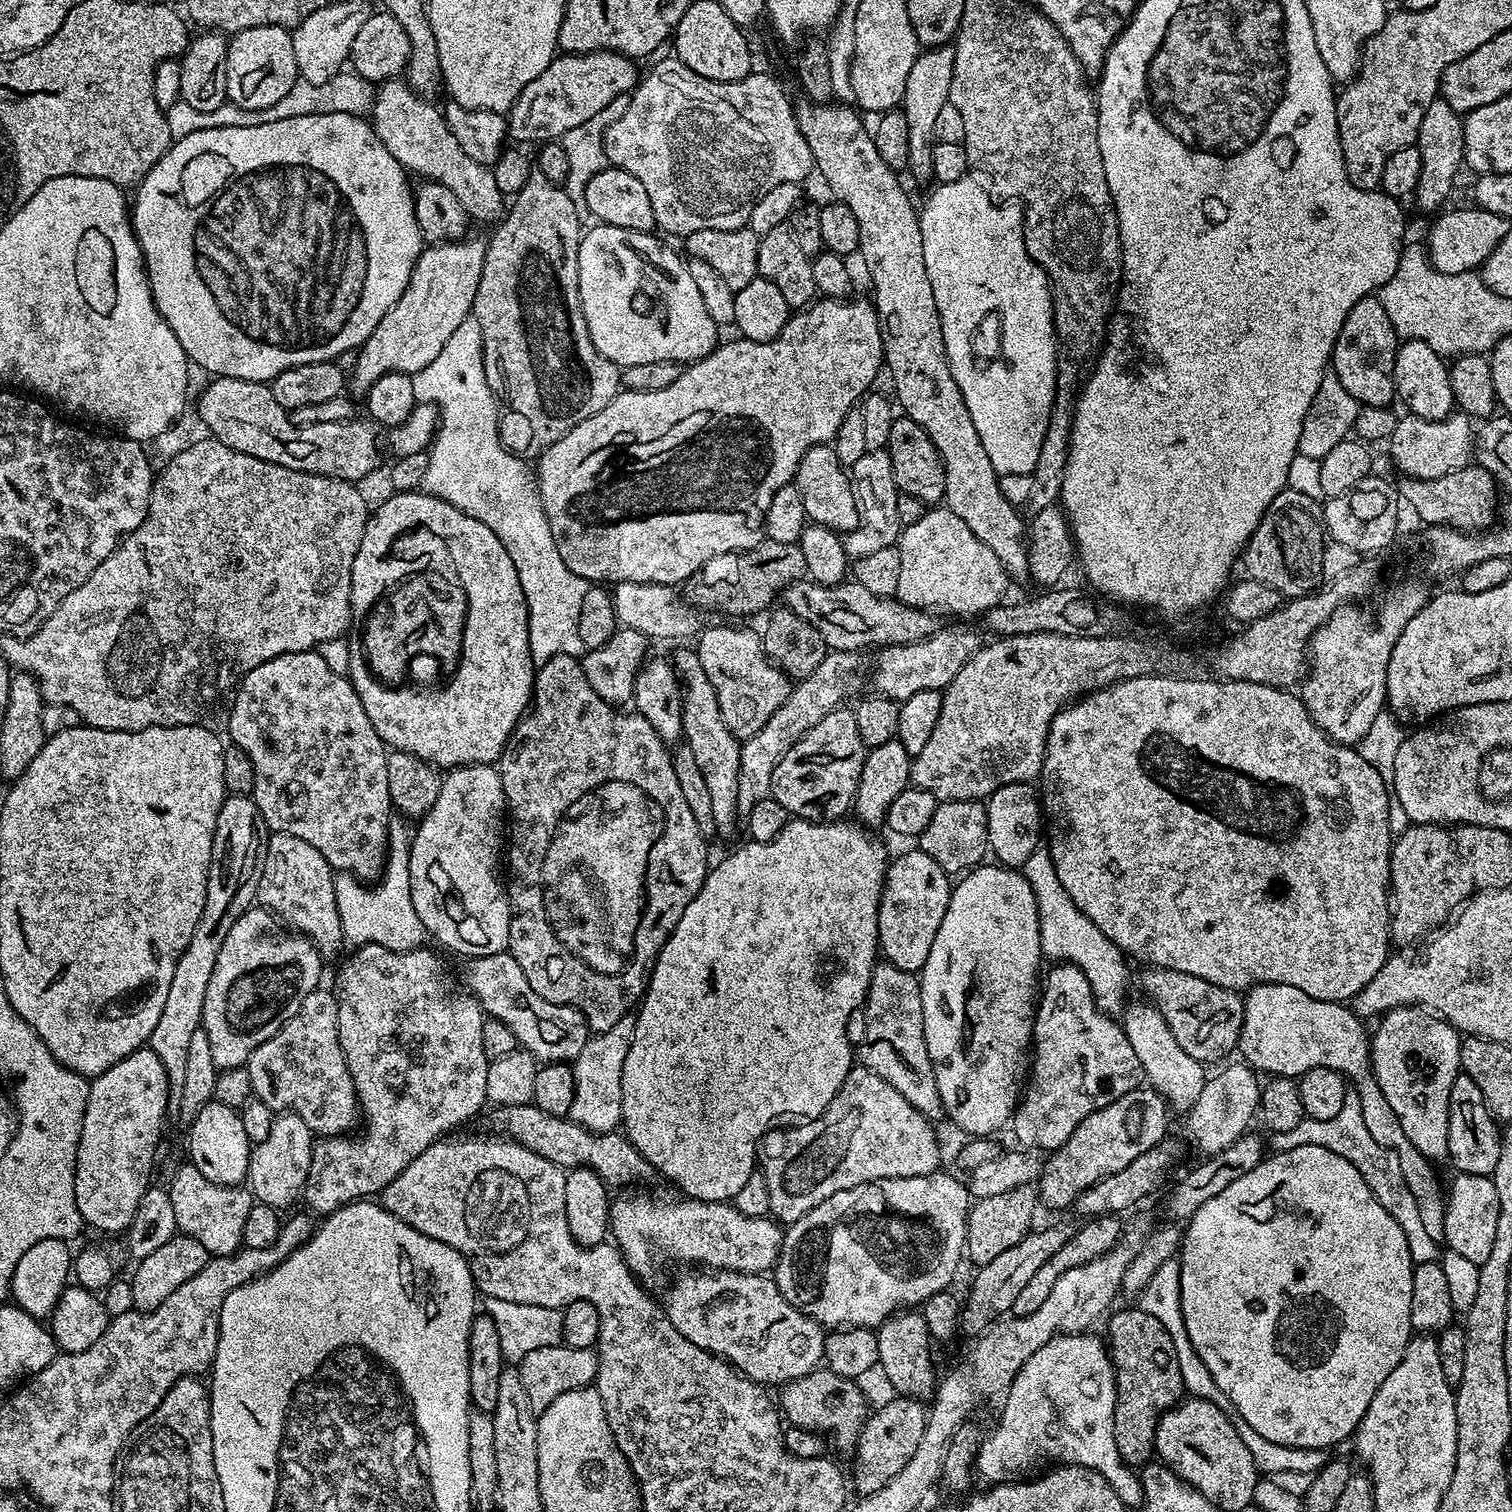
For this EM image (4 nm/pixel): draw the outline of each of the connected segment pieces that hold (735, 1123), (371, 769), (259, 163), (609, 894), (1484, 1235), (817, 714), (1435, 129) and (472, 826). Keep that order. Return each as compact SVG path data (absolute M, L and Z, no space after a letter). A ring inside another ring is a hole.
M792 818L789 819L788 825L782 830L782 834L778 834L778 838L774 838L770 842L762 842L761 844L744 842L744 845L737 852L730 853L717 868L715 865L709 871L708 877L704 879L704 885L698 890L698 894L692 899L690 906L686 906L686 910L678 922L678 926L674 926L674 930L668 936L668 941L660 947L660 953L656 956L656 962L652 966L648 981L648 991L644 993L644 999L640 1001L638 1011L635 1013L636 1025L634 1026L634 1034L632 1040L629 1042L626 1062L623 1063L621 1096L622 1131L628 1137L628 1141L651 1162L657 1173L661 1177L665 1176L666 1179L673 1180L684 1191L681 1193L685 1197L693 1200L719 1200L721 1202L728 1202L735 1198L738 1190L742 1190L742 1185L746 1182L746 1178L750 1178L750 1174L757 1167L758 1156L756 1160L756 1147L759 1146L760 1139L764 1136L764 1131L779 1116L800 1116L796 1118L803 1118L805 1121L818 1119L826 1110L826 1106L830 1106L834 1094L838 1094L842 1082L846 1082L846 1074L854 1067L854 1044L848 1041L848 1019L855 1012L859 1013L864 1001L867 1000L870 978L878 963L878 945L880 942L878 938L878 906L880 905L880 895L884 889L884 876L888 872L890 855L888 856L887 850L872 837L875 835L869 829L856 822L851 822L852 824L848 823L833 822L830 824L815 824L809 820Z
M319 651L283 652L278 658L270 658L270 662L262 662L262 666L254 666L254 670L243 673L244 680L235 689L236 697L232 700L232 709L228 712L228 736L235 747L240 748L250 758L254 766L254 790L250 794L258 806L264 823L272 832L294 834L294 838L302 838L302 842L310 842L322 858L340 874L351 874L361 882L379 881L388 859L388 821L393 811L390 798L390 782L386 778L386 762L389 749L383 738L374 730L370 718L366 718L366 710L362 706L362 698L354 690L352 681L347 675L335 673L327 666Z
M346 113L310 114L302 118L282 118L281 120L275 120L269 124L259 124L258 126L234 126L233 128L198 130L194 134L186 134L186 138L175 141L172 147L168 149L167 154L152 167L150 174L146 174L146 178L140 181L135 189L135 192L137 191L136 201L134 199L131 201L130 215L132 229L136 232L136 241L140 244L140 249L144 255L144 269L148 271L148 281L150 282L150 290L152 291L154 302L158 306L162 318L166 318L170 330L174 330L174 334L178 334L178 342L182 342L182 350L186 350L188 358L204 366L206 370L211 372L213 377L270 382L275 376L282 374L282 370L290 370L290 366L302 366L306 362L334 360L344 350L359 350L366 342L366 338L370 338L370 334L374 334L378 322L382 322L382 318L391 310L394 302L398 302L398 298L402 298L402 294L410 282L410 274L418 262L420 253L426 247L424 234L420 231L418 218L416 217L414 188L413 185L408 185L408 179L410 179L409 173L400 165L398 158L394 158L394 154L390 154L390 150L382 144L379 137L376 136L376 130L371 123L363 116L351 116ZM208 288L220 288L220 304L216 301L215 294Z
M620 778L620 782L604 782L604 790L584 794L576 802L572 802L562 814L556 818L552 832L548 836L546 848L540 858L540 868L538 868L538 894L540 894L540 904L544 912L544 922L554 938L554 942L560 946L560 952L638 952L638 936L640 936L640 926L650 910L652 902L652 892L648 890L648 876L650 876L650 860L654 854L654 848L660 844L660 840L666 838L670 822L684 822L678 820L680 816L670 816L670 812L660 804L658 798L654 798L646 788L632 780Z
M1461 1172L1453 1177L1452 1185L1448 1184L1446 1188L1443 1243L1448 1250L1479 1265L1486 1262L1490 1249L1494 1247L1494 1234L1498 1230L1498 1190L1494 1190L1491 1176Z
M829 651L826 658L814 674L803 677L793 687L791 694L770 714L770 722L758 730L749 740L740 745L740 773L738 774L738 809L747 810L753 808L758 802L769 799L772 795L772 779L774 778L774 766L782 762L782 754L794 746L810 730L810 726L818 726L826 714L830 714L835 708L845 703L844 695L852 684L852 675L856 672L857 653Z
M1443 98L1430 102L1430 107L1422 118L1415 145L1422 154L1422 174L1418 178L1414 201L1416 200L1422 211L1436 214L1449 203L1447 200L1452 196L1456 175L1459 174L1460 168L1465 167L1464 121L1461 113L1454 111Z
M467 764L464 768L451 769L442 779L442 790L438 790L438 802L428 811L423 820L419 821L420 828L410 840L408 849L408 865L410 866L410 894L414 898L414 910L418 910L418 918L422 918L422 926L429 937L432 936L440 944L445 944L452 952L457 952L465 958L496 955L505 951L508 946L510 922L512 921L512 905L508 902L508 890L502 876L502 836L500 831L506 828L506 801L502 790L502 778L499 771L490 764Z

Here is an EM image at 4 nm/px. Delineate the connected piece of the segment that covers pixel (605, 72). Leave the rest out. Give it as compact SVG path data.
M621 52L560 54L522 90L516 105L507 113L508 135L513 141L552 142L568 130L593 118L619 95L631 93L638 83L637 61Z

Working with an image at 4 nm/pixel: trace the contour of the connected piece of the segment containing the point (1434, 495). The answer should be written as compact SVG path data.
M1479 466L1459 468L1450 474L1442 474L1442 478L1434 478L1433 480L1404 478L1401 481L1398 484L1398 495L1401 501L1407 507L1409 504L1412 507L1413 514L1418 519L1425 520L1425 525L1456 528L1459 532L1483 532L1491 529L1494 521L1497 519L1498 506L1496 510L1496 490L1498 491L1498 483L1495 477L1488 473L1486 469Z

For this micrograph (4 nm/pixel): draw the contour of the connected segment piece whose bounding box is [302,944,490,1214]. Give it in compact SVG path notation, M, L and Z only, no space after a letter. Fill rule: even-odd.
M361 944L355 949L356 952L340 969L336 972L336 985L334 985L334 991L336 994L336 1001L338 1002L338 1038L342 1042L342 1054L346 1054L346 1066L350 1070L350 1078L354 1080L354 1090L356 1091L356 1097L360 1103L360 1115L362 1117L362 1128L364 1124L364 1133L361 1136L357 1134L345 1134L343 1136L325 1136L317 1139L312 1146L312 1161L310 1162L310 1170L308 1171L308 1177L304 1183L304 1190L302 1193L303 1203L313 1204L314 1207L320 1211L320 1214L327 1214L336 1211L337 1208L341 1208L344 1204L353 1204L355 1200L367 1200L369 1198L376 1198L383 1193L386 1186L390 1186L390 1182L394 1182L394 1178L398 1178L398 1174L402 1174L402 1170L406 1170L406 1166L410 1166L410 1162L414 1162L414 1158L418 1158L418 1154L422 1154L428 1147L436 1143L437 1140L447 1137L458 1124L464 1124L471 1116L476 1116L480 1112L480 1107L485 1107L488 1095L486 1094L486 1074L488 1073L489 1059L486 1054L486 1050L482 1050L482 1026L484 1025L486 1015L481 1008L479 1002L471 994L467 994L462 991L458 994L454 994L451 988L451 980L447 978L444 970L444 964L435 956L434 953L428 949L428 946L421 946L410 950L409 952L395 952L394 950L386 950L386 946L378 946L377 944Z

